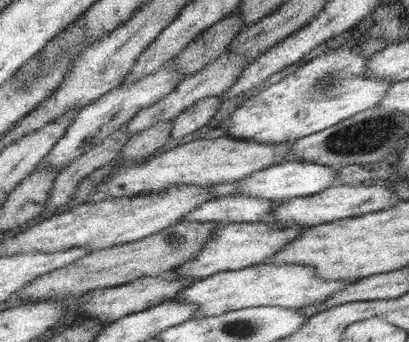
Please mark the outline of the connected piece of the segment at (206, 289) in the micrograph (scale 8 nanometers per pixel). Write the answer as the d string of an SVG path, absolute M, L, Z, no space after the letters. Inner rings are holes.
M264 263L247 269L230 270L215 274L210 278L195 282L193 287L181 293L175 301L193 303L199 307L195 318L221 316L233 310L253 308L255 306L285 306L305 309L328 302L333 294L347 289L356 280L325 280L317 274L313 266L301 264L277 266Z

